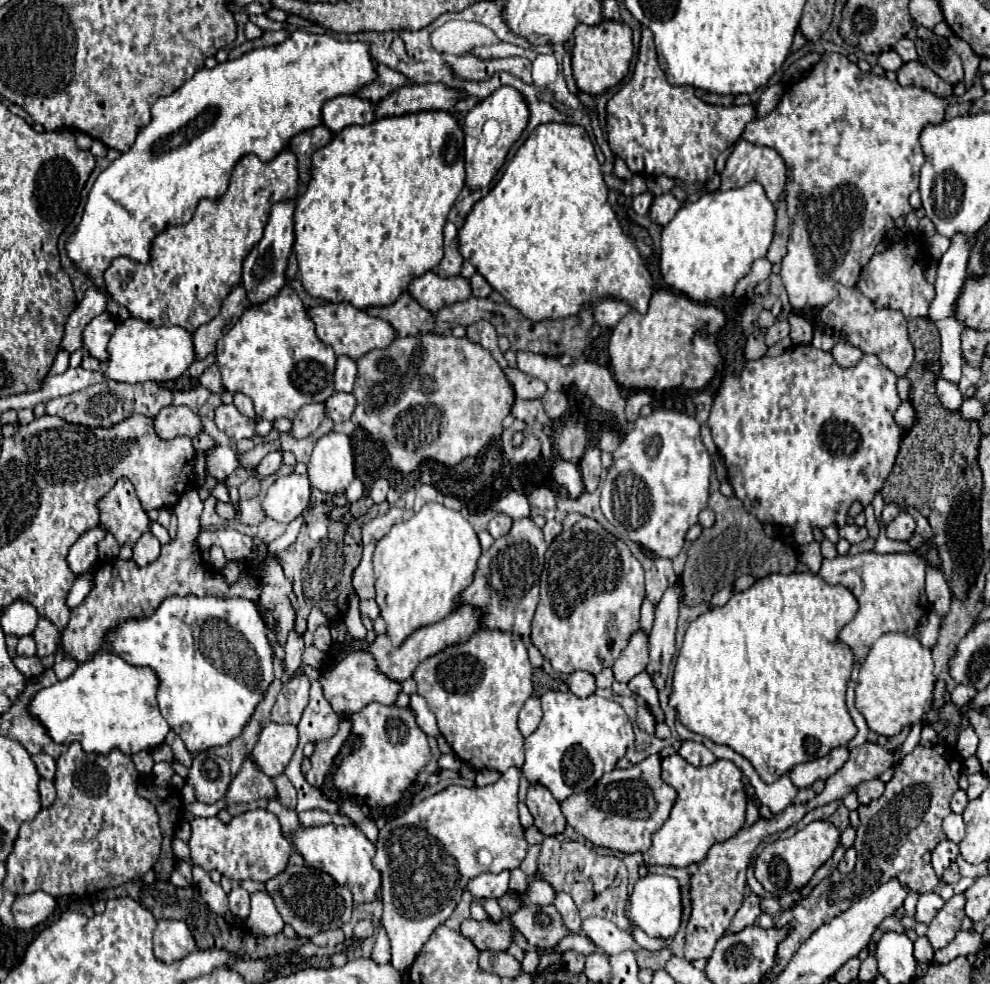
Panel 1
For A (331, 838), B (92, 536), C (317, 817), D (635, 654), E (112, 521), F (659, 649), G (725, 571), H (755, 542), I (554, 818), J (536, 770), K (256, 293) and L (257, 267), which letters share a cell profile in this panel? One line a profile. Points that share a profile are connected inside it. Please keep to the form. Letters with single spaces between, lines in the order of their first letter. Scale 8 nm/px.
A
B
C
D
E
F
G H
I
J
K L

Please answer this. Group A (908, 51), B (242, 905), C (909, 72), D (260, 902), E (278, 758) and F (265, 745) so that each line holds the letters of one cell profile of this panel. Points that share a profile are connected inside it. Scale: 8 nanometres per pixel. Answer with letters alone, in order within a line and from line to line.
A
B
C
D
E F

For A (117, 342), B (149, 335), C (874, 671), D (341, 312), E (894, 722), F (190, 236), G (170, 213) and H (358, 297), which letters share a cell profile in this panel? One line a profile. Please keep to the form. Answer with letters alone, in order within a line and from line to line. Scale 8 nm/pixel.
A B
C E
D
F
G
H

